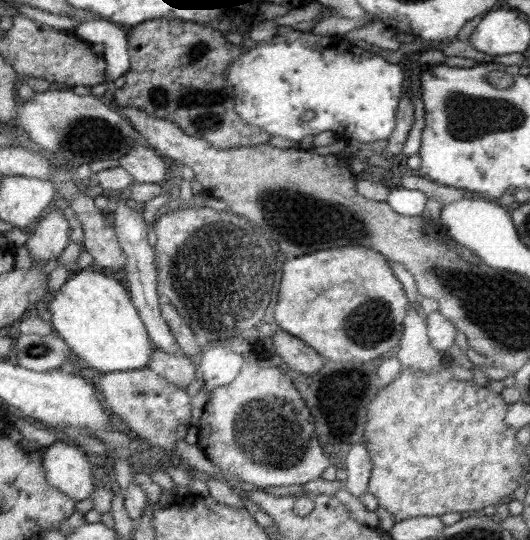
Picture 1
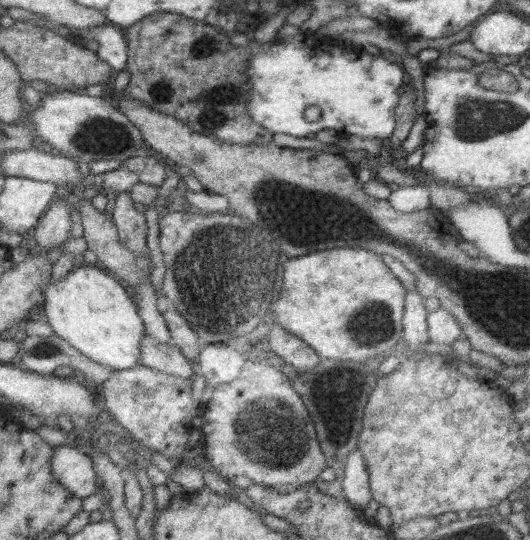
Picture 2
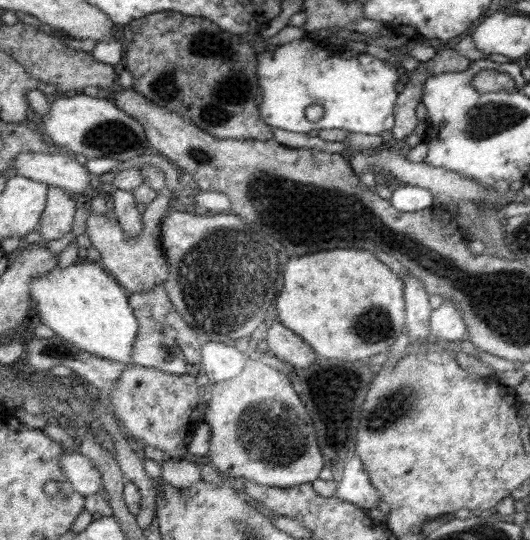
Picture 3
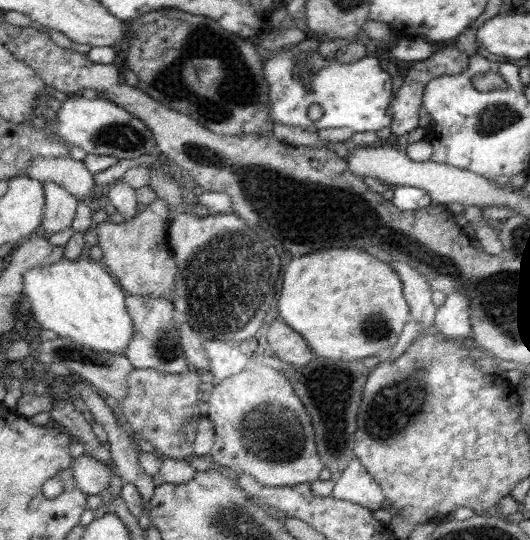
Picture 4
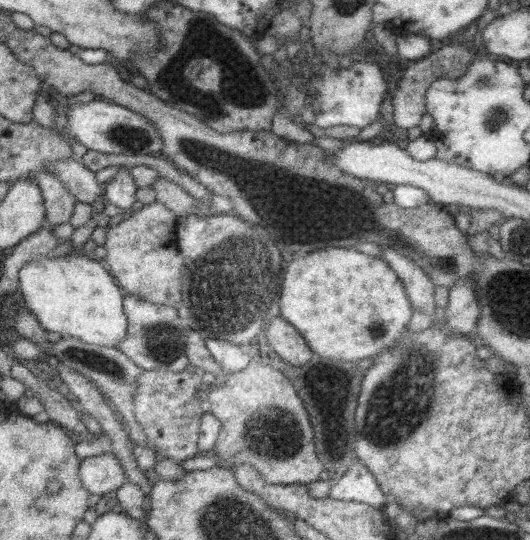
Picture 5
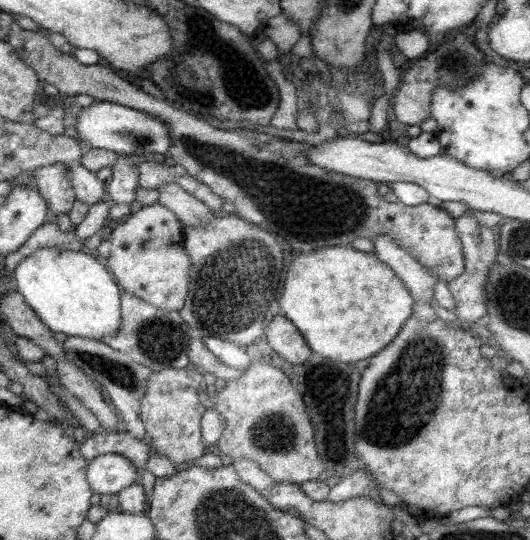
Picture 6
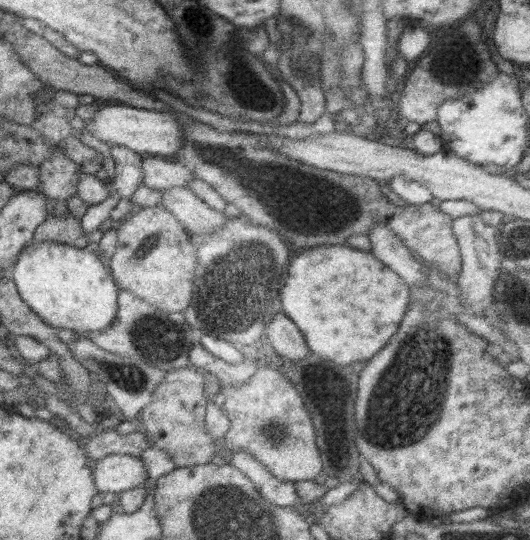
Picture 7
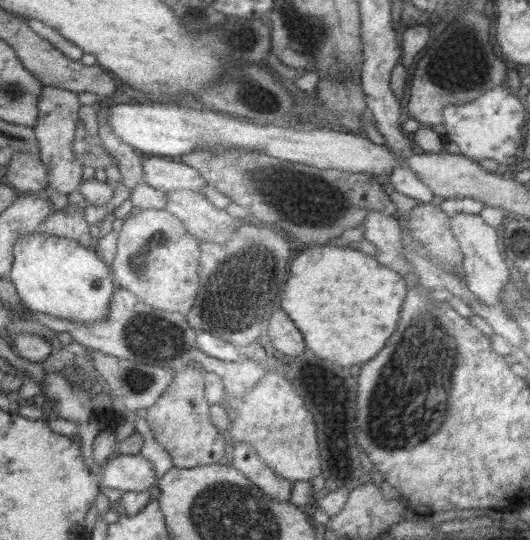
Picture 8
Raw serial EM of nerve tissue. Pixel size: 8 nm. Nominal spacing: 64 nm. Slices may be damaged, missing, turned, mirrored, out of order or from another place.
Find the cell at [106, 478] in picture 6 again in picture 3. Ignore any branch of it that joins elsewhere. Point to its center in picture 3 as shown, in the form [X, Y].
[86, 479]

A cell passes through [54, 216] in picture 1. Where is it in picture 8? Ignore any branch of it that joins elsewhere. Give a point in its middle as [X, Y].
[56, 132]

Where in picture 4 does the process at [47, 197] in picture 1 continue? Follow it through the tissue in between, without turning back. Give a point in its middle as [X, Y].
[17, 215]

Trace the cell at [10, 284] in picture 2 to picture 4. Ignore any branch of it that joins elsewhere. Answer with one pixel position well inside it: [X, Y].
[38, 253]

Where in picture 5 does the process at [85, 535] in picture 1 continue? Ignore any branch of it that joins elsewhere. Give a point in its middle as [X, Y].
[115, 538]

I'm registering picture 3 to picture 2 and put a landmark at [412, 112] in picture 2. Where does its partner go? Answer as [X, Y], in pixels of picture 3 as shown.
[412, 112]

